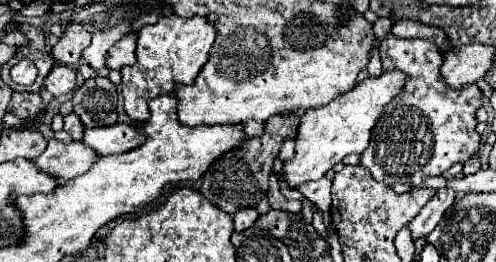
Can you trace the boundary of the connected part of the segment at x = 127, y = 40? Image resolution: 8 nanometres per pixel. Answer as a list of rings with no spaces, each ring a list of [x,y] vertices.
[[[131,34],[131,36],[121,38],[115,46],[109,48],[105,66],[109,70],[121,70],[125,66],[135,64],[135,60],[137,60],[135,58],[135,42],[137,42],[137,34]]]

